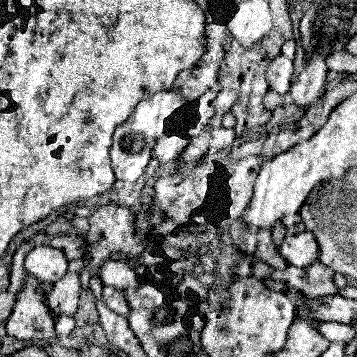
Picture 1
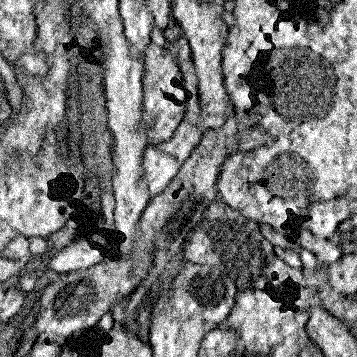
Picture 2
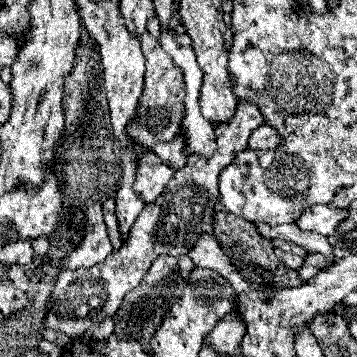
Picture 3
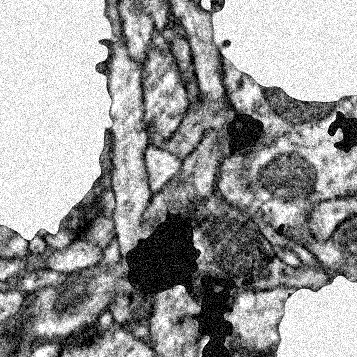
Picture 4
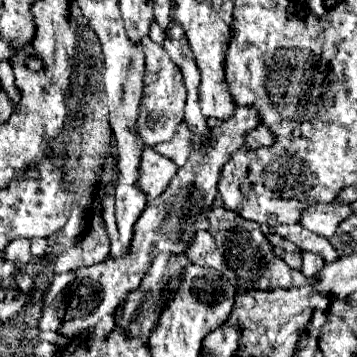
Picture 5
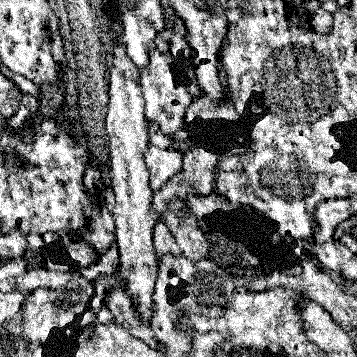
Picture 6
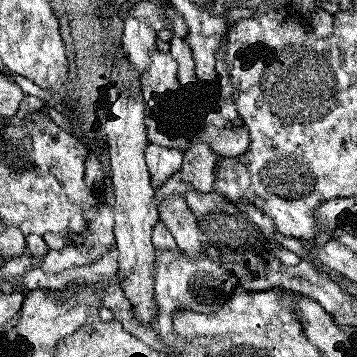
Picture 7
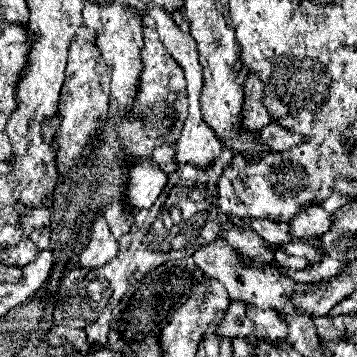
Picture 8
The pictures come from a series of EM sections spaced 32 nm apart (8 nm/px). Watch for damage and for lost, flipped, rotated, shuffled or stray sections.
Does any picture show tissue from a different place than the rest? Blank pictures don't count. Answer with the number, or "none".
1

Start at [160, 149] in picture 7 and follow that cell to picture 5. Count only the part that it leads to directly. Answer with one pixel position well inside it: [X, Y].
[157, 170]

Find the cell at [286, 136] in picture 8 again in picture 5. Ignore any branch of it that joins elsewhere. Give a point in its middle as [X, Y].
[260, 137]

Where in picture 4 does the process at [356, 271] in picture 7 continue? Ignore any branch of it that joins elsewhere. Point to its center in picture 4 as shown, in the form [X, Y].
[330, 254]

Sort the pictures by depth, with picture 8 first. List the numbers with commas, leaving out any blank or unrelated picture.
8, 3, 5, 2, 4, 6, 7

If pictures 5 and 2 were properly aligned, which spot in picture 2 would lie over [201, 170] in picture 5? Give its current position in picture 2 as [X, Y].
[201, 170]

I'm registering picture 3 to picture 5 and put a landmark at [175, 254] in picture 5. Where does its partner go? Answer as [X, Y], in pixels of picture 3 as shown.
[175, 254]

